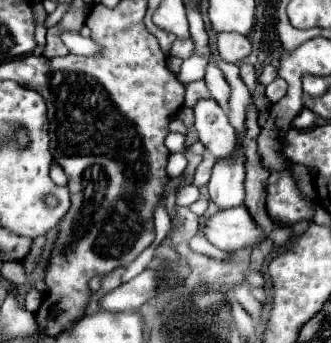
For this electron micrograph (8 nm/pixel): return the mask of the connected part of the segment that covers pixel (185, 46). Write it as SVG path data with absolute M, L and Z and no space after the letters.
M187 38L187 40L175 40L171 50L169 50L171 56L177 56L177 58L189 58L193 54L193 40Z

